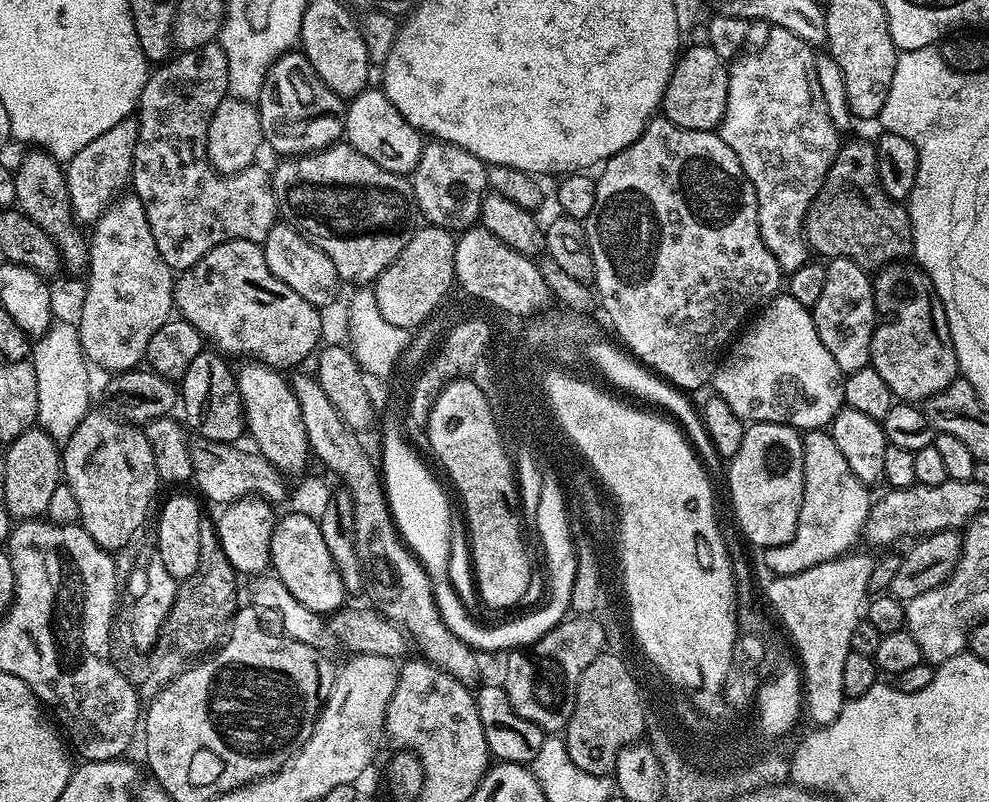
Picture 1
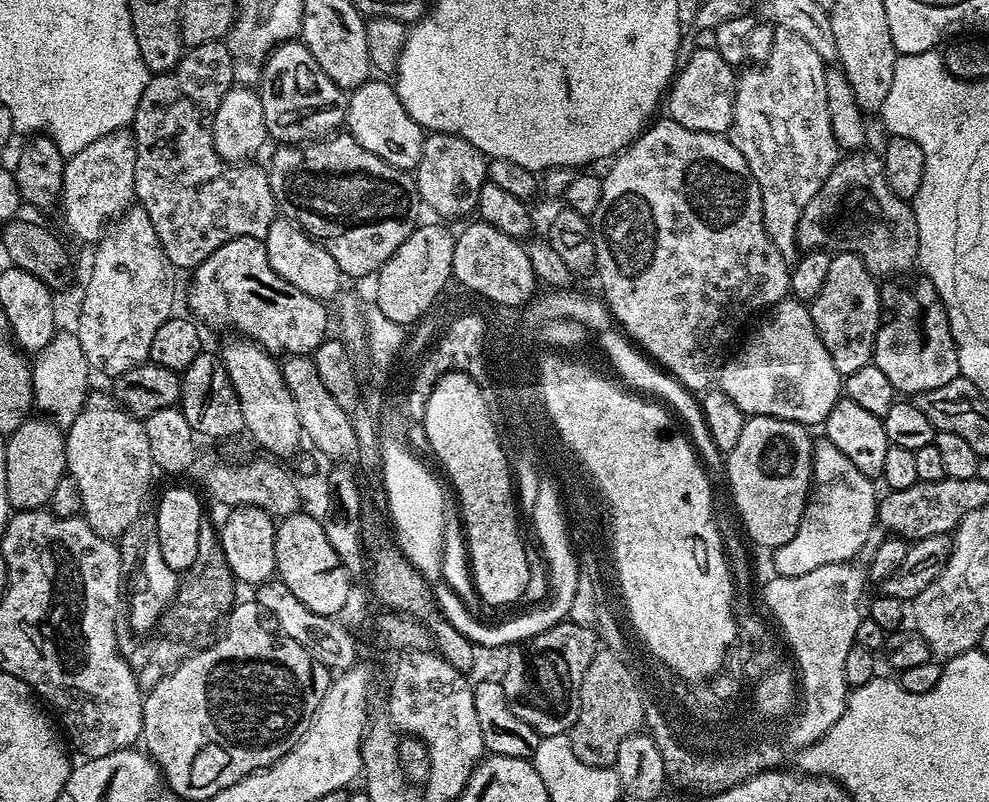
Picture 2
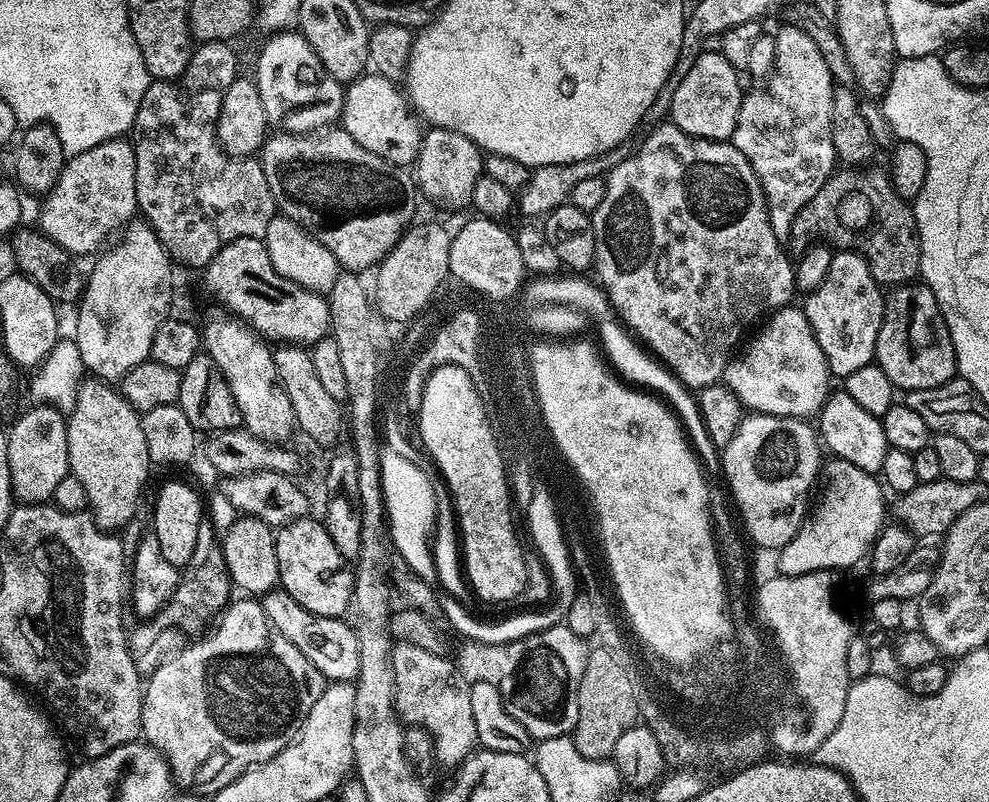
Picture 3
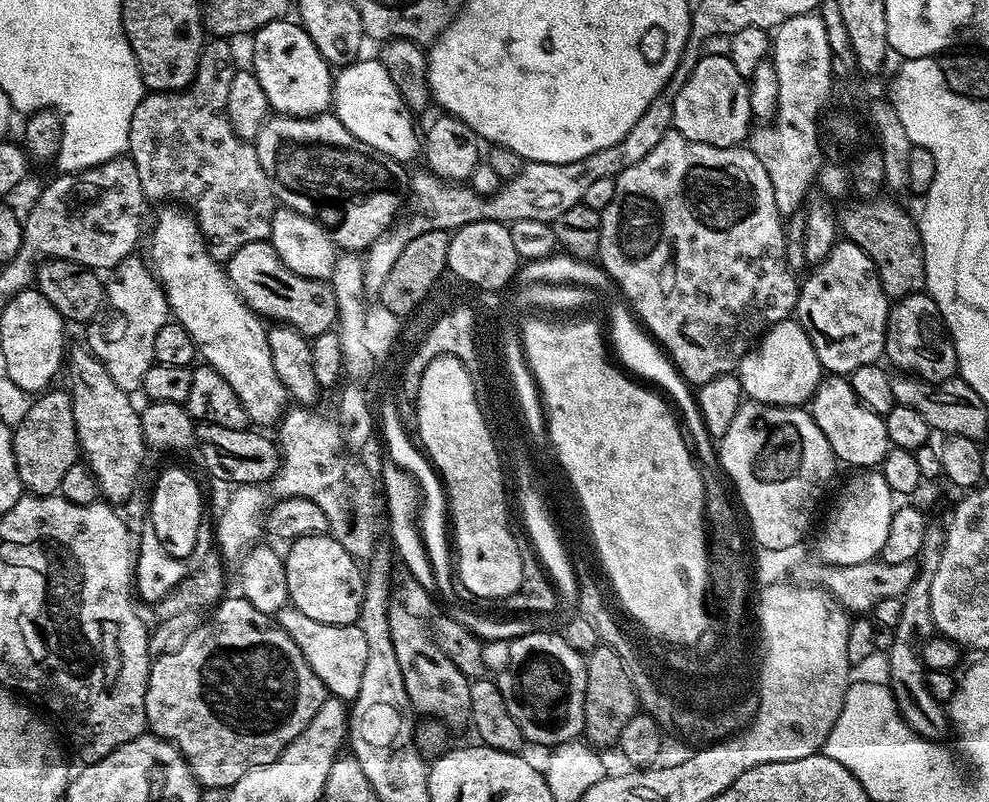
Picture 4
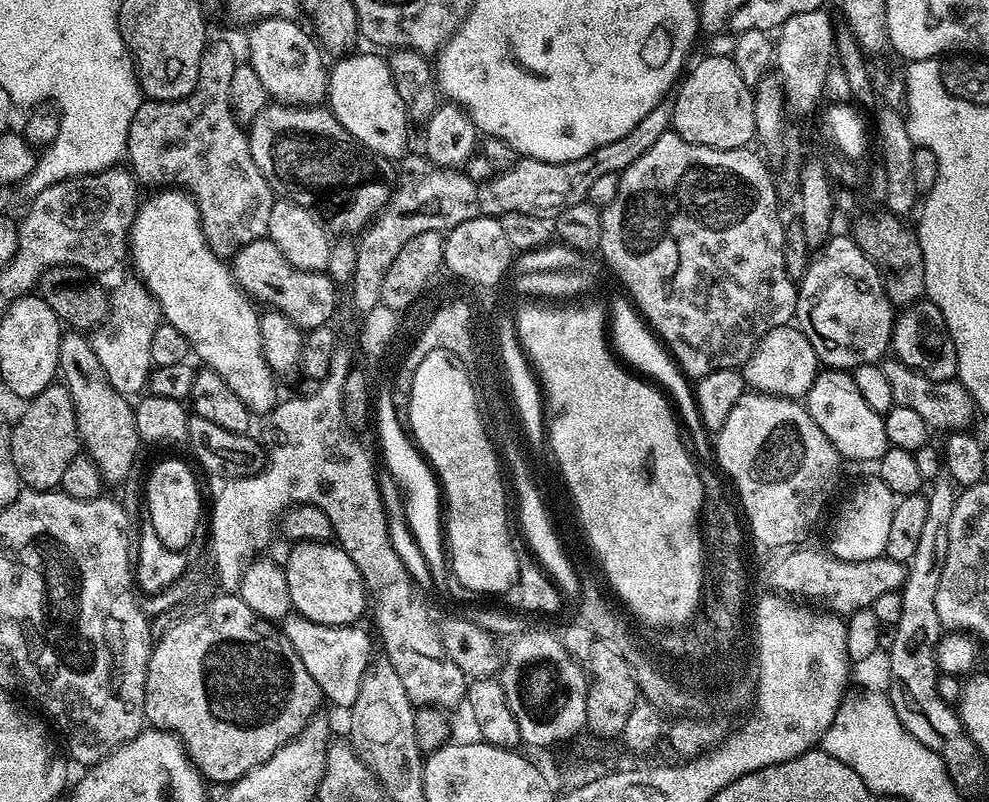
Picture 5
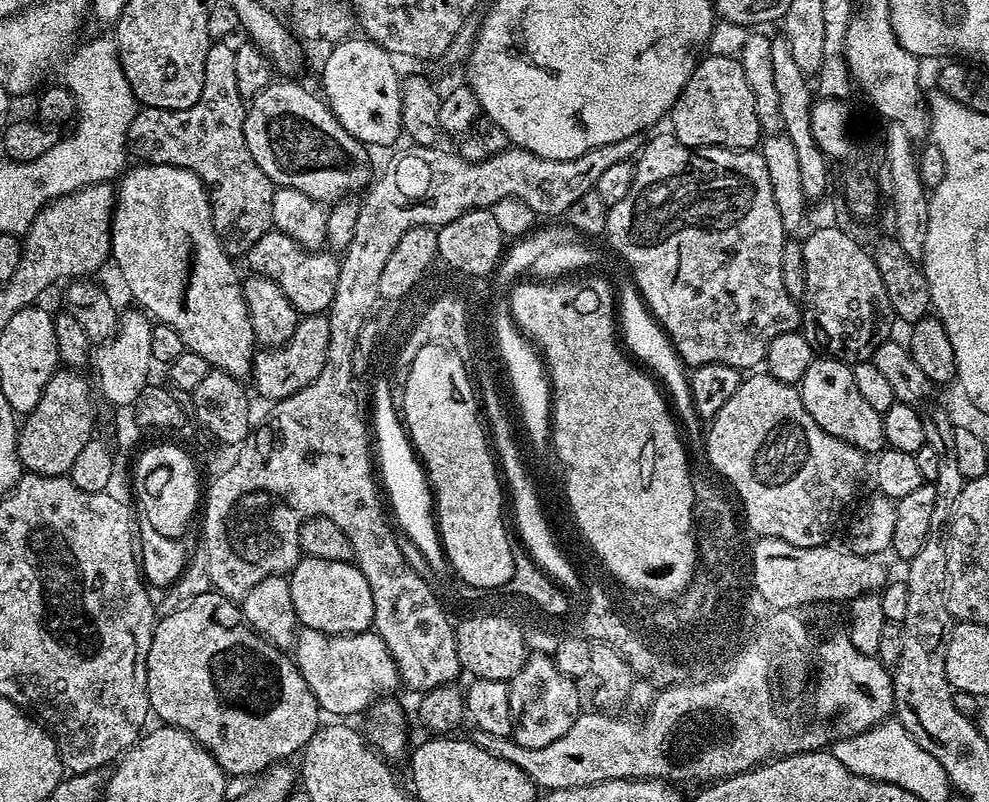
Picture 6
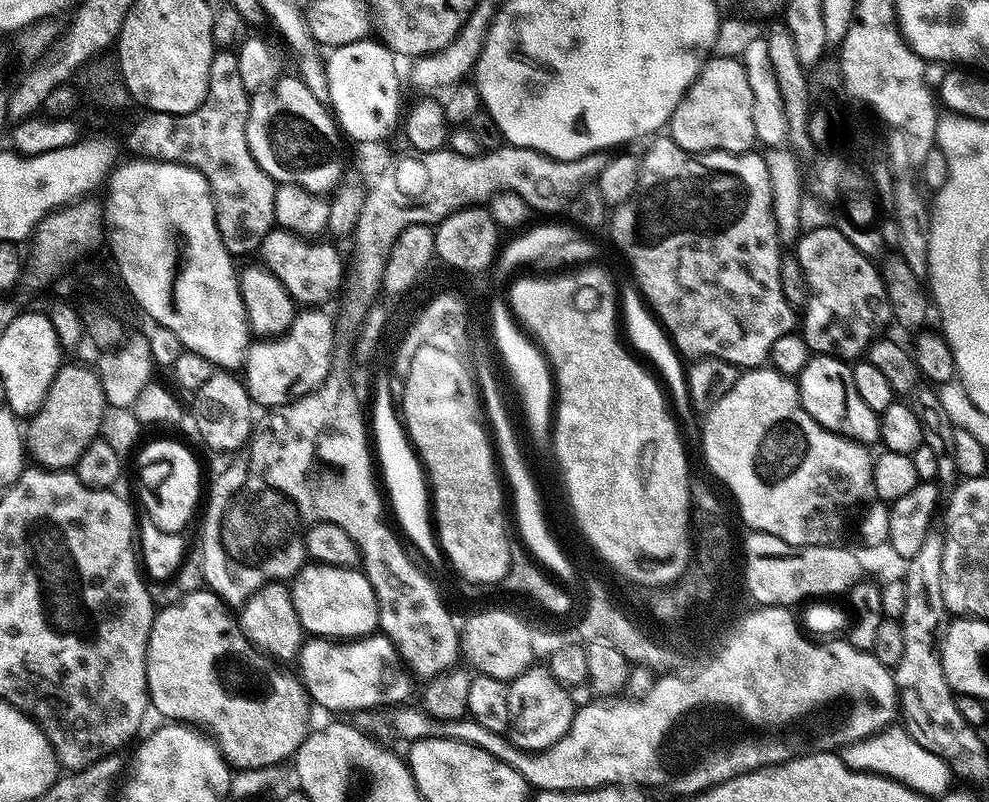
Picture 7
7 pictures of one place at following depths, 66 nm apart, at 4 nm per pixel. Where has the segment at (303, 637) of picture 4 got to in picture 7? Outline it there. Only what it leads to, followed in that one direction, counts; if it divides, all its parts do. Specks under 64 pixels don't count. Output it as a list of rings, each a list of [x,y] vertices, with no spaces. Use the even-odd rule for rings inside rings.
[[[373,634],[361,635],[355,640],[330,640],[327,638],[308,638],[300,645],[298,657],[298,679],[308,693],[308,699],[313,705],[321,704],[332,712],[349,712],[355,714],[361,710],[380,710],[385,706],[404,706],[412,696],[412,680],[414,676],[400,659],[400,651],[392,643],[389,636]]]

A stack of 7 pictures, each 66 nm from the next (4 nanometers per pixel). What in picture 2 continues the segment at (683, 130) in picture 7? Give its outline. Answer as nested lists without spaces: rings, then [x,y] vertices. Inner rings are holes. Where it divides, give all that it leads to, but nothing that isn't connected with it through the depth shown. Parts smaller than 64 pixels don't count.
[[[695,49],[692,57],[678,71],[666,92],[667,115],[678,126],[695,132],[727,133],[736,115],[736,85],[738,76],[733,65],[722,58],[716,50]]]

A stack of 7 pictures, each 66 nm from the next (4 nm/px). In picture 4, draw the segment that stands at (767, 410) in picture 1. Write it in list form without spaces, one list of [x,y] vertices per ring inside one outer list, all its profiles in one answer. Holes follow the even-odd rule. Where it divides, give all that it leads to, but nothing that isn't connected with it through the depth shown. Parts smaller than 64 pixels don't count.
[[[794,318],[778,322],[768,329],[734,369],[734,375],[740,380],[744,395],[749,401],[776,404],[779,408],[799,408],[807,405],[823,374],[817,352],[806,330],[802,330],[802,326]]]

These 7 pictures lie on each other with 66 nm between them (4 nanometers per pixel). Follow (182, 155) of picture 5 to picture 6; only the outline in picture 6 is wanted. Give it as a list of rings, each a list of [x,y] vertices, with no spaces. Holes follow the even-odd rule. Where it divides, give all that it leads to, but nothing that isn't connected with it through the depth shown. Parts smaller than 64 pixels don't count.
[[[228,42],[209,43],[202,94],[198,102],[194,102],[194,106],[186,106],[186,110],[141,107],[134,122],[130,122],[128,142],[131,151],[141,156],[141,161],[150,164],[169,164],[195,174],[208,192],[208,201],[212,207],[212,225],[220,245],[229,256],[244,258],[254,246],[254,242],[258,242],[258,238],[262,238],[262,234],[266,234],[272,228],[272,203],[276,188],[272,179],[258,166],[258,162],[254,162],[246,146],[246,98],[238,90],[238,77],[234,75],[236,48],[230,45]]]

